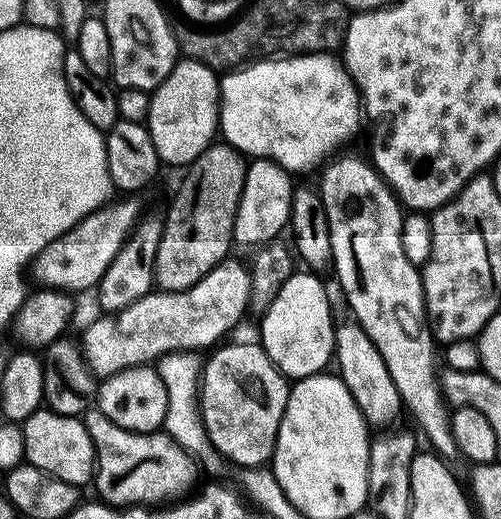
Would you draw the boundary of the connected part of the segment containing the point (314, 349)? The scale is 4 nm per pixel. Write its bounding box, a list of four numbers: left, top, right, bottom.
[260,270,335,381]

